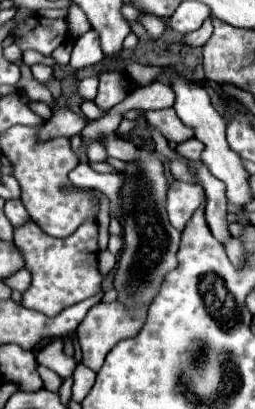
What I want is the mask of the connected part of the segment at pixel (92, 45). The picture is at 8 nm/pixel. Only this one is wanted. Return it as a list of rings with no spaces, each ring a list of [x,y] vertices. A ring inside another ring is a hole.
[[[88,30],[84,36],[80,36],[76,40],[74,50],[72,50],[72,58],[70,58],[70,66],[74,70],[78,70],[78,68],[86,68],[86,66],[98,64],[100,60],[104,60],[104,54],[100,50],[98,32],[96,30]]]

